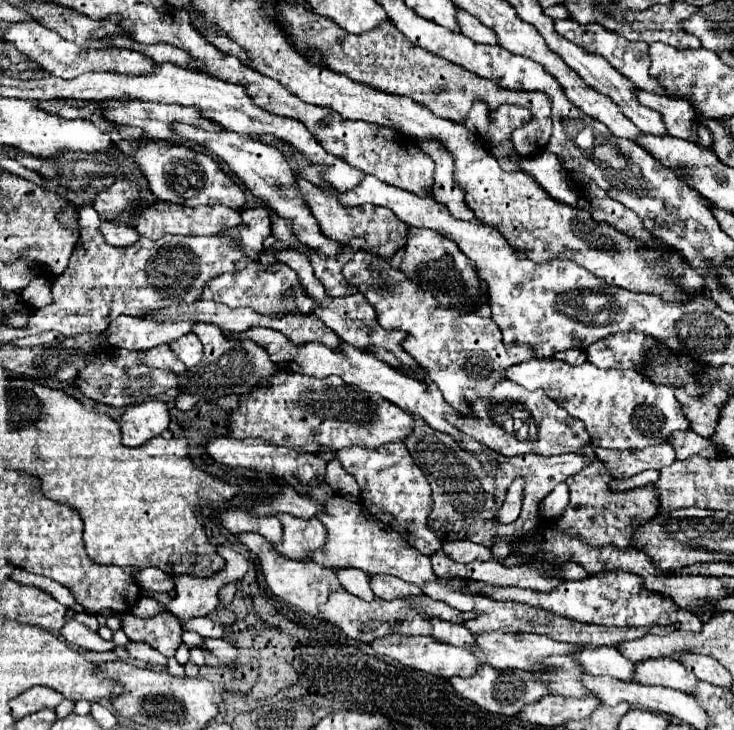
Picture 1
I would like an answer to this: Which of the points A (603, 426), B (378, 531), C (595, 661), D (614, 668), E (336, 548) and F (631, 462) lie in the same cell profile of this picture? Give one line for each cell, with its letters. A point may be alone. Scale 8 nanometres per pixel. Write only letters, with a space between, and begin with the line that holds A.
A
B E
C D
F

